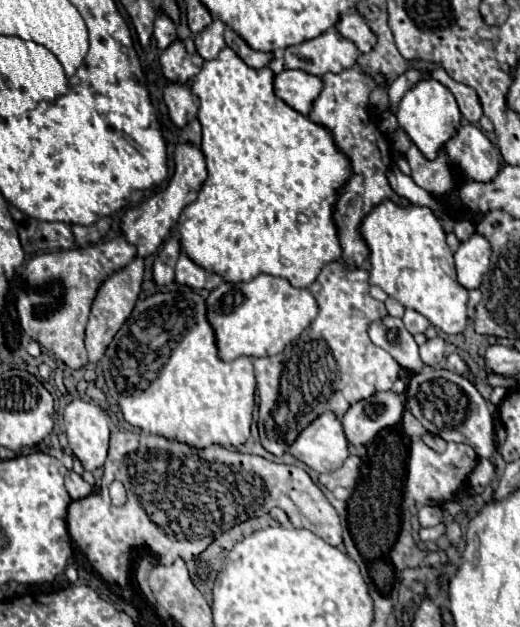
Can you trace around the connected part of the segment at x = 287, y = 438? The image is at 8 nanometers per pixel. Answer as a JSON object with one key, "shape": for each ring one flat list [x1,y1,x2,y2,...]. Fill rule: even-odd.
{"shape":[[340,260,326,264,318,274,318,278,314,280,314,284,308,288,320,308,316,320,284,352,266,358,254,358,254,372,260,396,260,422,264,424,264,432,268,436,268,442,262,442,262,446,274,456,282,456,286,448,296,440,298,432,306,424,310,424,314,416,332,410,338,412,340,418,350,408,350,404,364,400,374,392,388,390,398,380,400,364,386,350,378,348,368,336,368,326,388,316,384,302,378,302,370,296,368,278,370,272,364,268,348,268]]}

